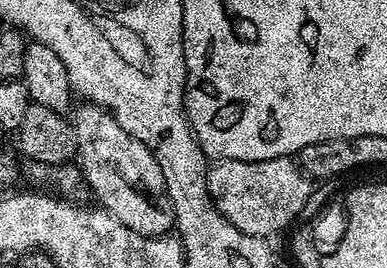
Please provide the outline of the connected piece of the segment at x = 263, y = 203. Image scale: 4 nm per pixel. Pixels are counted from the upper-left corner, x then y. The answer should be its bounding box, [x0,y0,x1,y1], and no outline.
[208,157,310,239]

